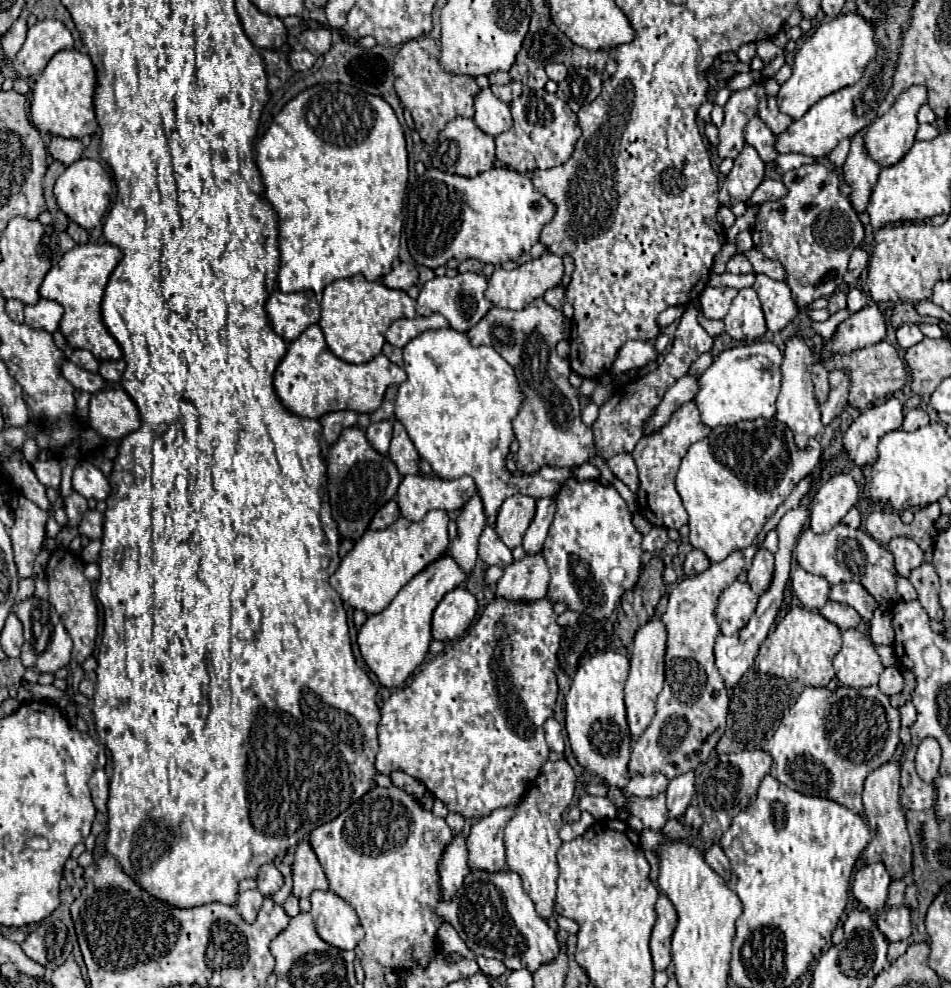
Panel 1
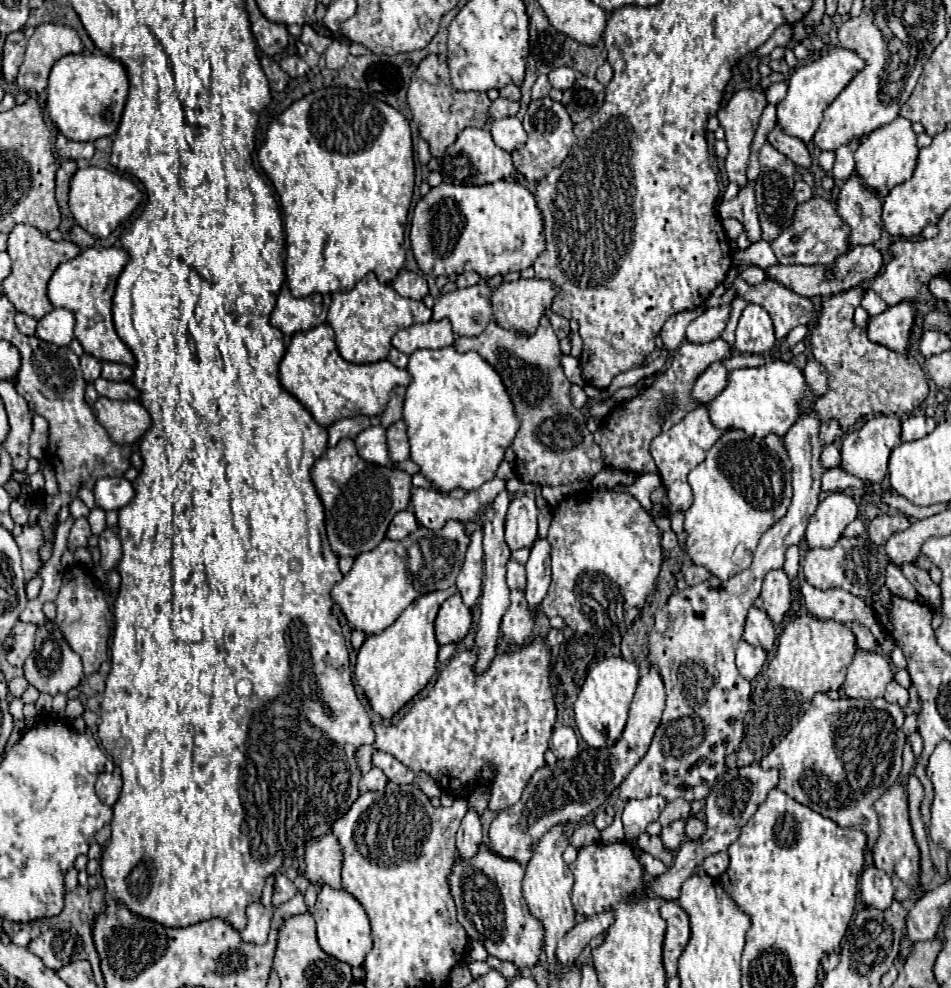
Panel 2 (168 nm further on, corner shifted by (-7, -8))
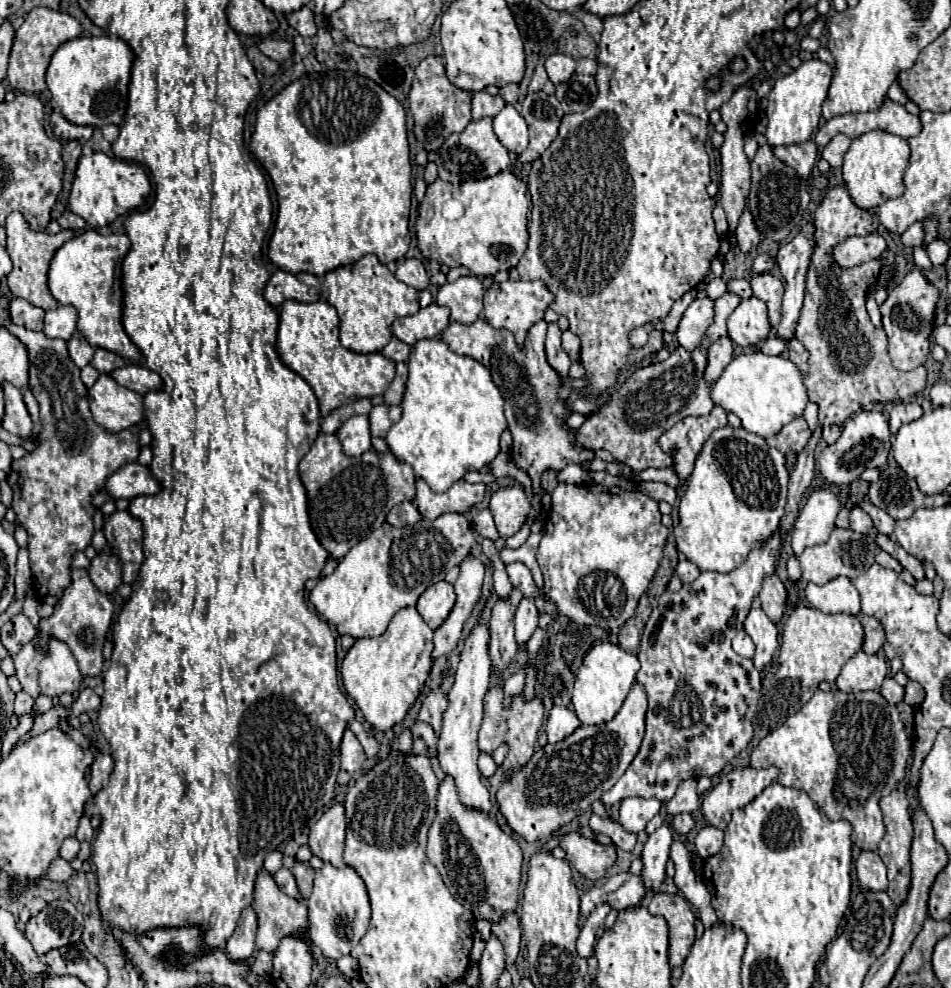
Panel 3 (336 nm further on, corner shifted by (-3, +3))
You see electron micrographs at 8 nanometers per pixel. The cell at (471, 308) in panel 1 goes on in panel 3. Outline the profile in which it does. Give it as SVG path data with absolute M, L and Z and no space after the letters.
M460 277L454 283L446 283L438 289L436 303L450 307L450 321L474 323L482 313L484 287L478 277Z

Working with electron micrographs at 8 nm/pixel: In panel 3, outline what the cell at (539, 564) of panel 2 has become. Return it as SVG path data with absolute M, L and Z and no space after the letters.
M528 599L520 601L514 615L514 625L516 625L516 643L518 647L524 647L538 627L538 609L536 605L532 605L532 601Z

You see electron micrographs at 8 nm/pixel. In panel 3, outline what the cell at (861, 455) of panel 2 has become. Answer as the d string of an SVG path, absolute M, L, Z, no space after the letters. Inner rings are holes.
M862 411L844 423L842 435L838 437L838 441L834 445L828 445L820 451L820 455L816 457L816 465L820 469L820 475L828 483L850 485L852 481L860 479L864 469L882 467L888 459L888 453L890 453L890 429L888 429L886 417L878 411ZM870 443L878 443L880 449L870 447Z

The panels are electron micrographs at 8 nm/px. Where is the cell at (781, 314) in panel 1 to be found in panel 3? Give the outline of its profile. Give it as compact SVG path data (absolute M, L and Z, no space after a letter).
M762 273L752 277L750 281L754 289L754 297L768 305L768 319L770 325L776 327L782 317L782 297L784 297L784 283L776 279L772 273Z

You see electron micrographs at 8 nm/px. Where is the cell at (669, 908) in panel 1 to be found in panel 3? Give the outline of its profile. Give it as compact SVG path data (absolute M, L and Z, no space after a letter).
M656 893L656 895L652 895L652 899L648 903L648 911L652 915L660 915L668 921L670 965L672 967L682 965L696 939L696 929L694 929L696 915L694 915L690 903L680 893L676 893L676 895Z

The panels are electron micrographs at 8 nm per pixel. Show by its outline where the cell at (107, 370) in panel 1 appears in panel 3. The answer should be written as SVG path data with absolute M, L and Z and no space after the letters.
M96 349L90 363L96 367L98 373L112 373L112 371L124 367L126 361L118 353L112 353L108 349Z

